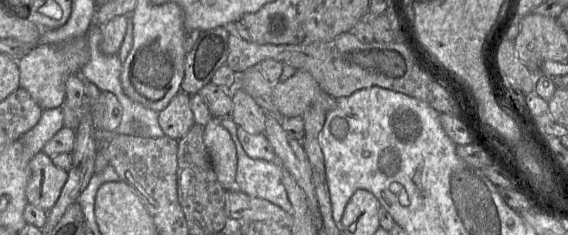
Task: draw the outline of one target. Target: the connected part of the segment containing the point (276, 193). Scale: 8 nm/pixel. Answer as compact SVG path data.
M230 117L220 119L219 124L229 132L236 147L236 191L266 200L293 216L292 206L282 183L284 167L278 161L267 162L250 158L238 140L238 126Z

